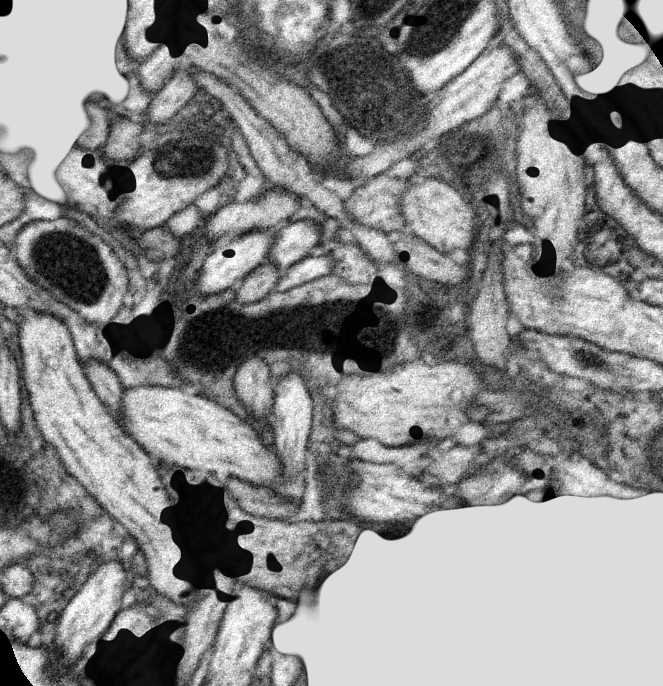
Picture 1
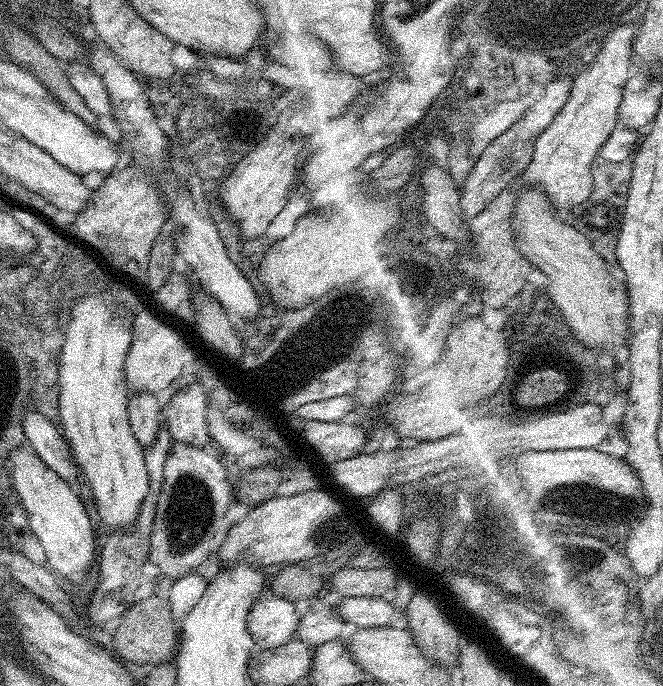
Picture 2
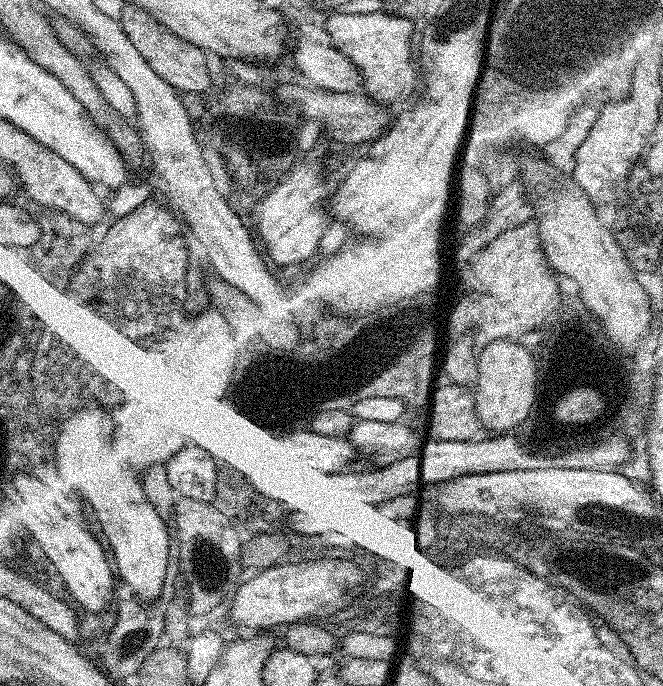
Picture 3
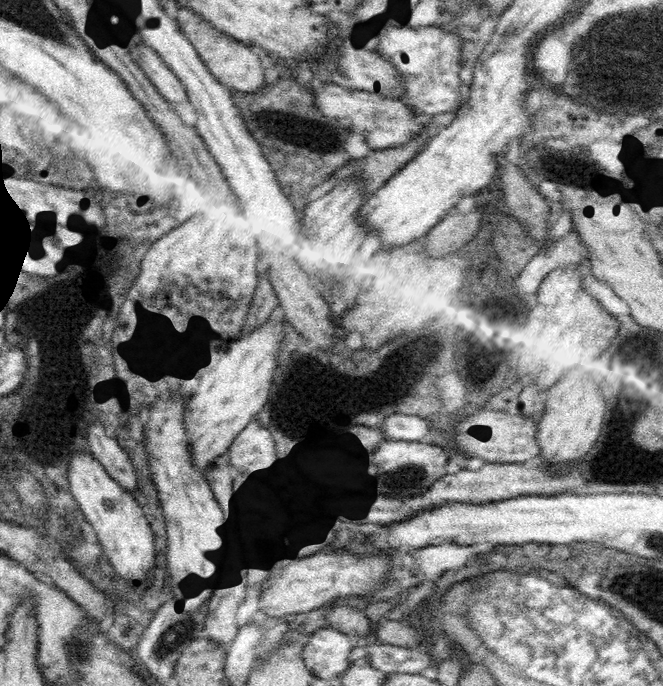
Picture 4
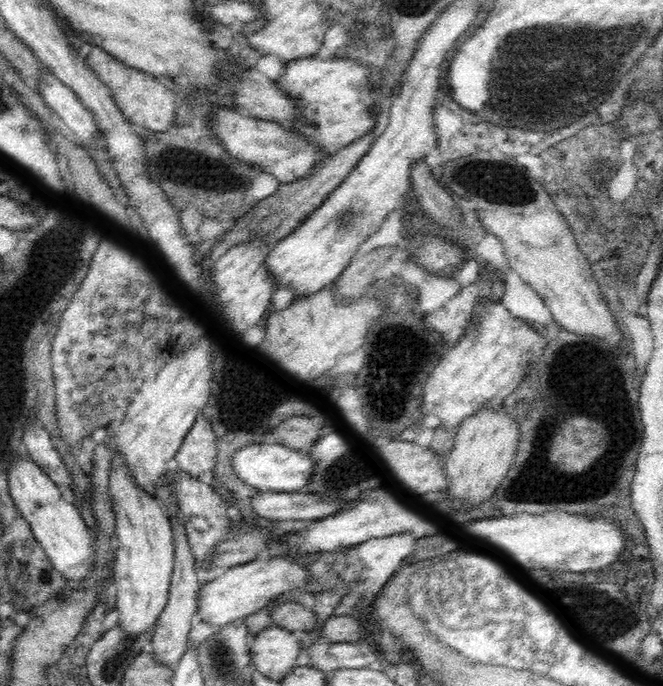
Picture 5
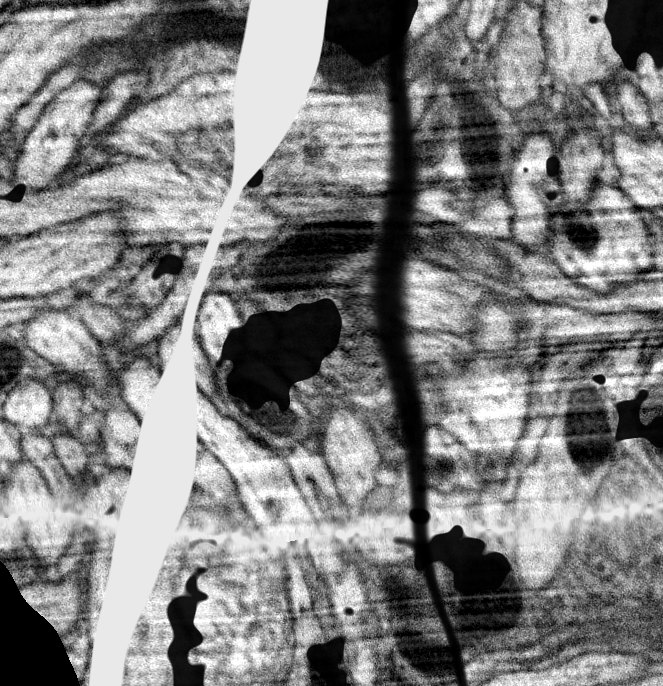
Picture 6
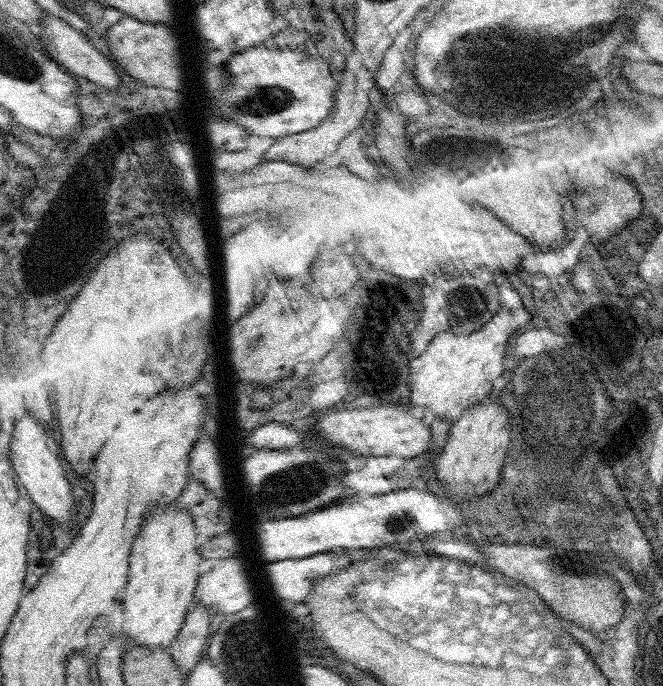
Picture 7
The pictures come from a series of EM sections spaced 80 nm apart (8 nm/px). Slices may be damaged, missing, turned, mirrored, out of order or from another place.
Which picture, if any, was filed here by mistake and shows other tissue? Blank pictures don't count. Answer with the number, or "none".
none

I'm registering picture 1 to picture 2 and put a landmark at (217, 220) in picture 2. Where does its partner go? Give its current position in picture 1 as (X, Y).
(315, 494)

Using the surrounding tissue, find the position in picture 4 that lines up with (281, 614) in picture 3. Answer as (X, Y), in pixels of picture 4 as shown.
(332, 598)

